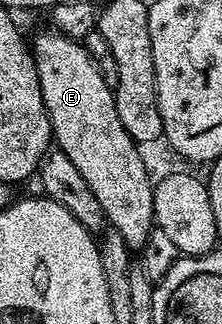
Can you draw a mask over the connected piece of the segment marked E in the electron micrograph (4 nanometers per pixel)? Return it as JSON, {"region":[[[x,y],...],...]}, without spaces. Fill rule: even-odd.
{"region":[[[49,32],[40,34],[35,41],[32,41],[32,52],[40,79],[44,107],[50,117],[53,140],[57,148],[62,149],[64,155],[68,155],[68,159],[72,159],[76,171],[84,175],[84,183],[92,187],[92,195],[96,195],[109,228],[120,231],[120,235],[124,235],[124,243],[129,245],[131,250],[141,250],[146,244],[151,229],[155,228],[153,211],[155,186],[145,171],[144,164],[141,163],[136,142],[128,135],[128,131],[124,131],[124,123],[120,123],[120,115],[116,115],[114,90],[108,83],[104,83],[88,51],[79,42],[60,32]]]}

